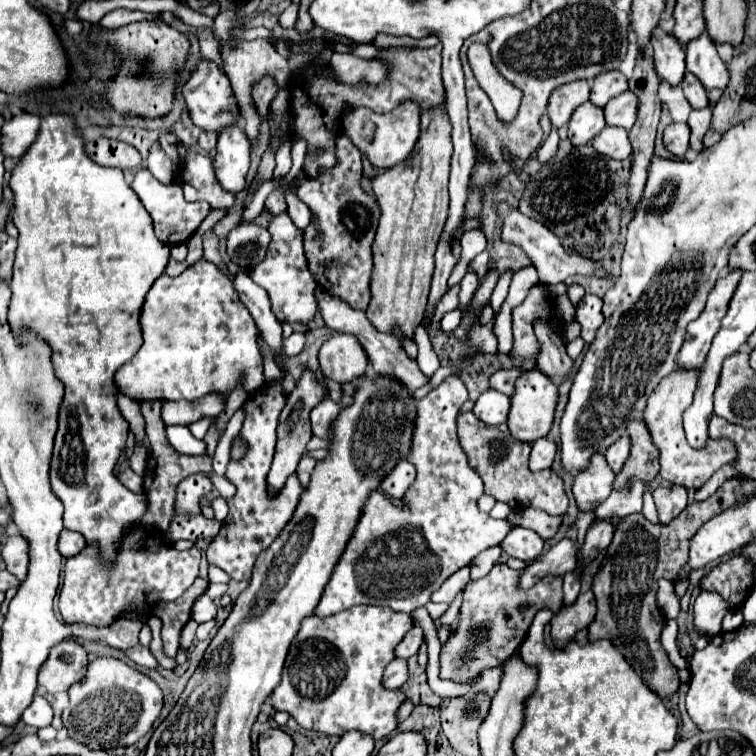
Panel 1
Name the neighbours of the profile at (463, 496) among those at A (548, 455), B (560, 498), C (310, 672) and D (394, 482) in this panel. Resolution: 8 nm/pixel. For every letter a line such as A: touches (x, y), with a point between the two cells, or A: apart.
A: apart
B: touches (467, 454)
C: touches (362, 604)
D: touches (415, 476)

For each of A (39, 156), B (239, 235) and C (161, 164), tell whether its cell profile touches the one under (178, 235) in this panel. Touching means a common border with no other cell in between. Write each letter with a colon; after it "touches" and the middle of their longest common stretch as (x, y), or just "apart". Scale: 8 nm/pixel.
A: touches (148, 215)
B: apart
C: touches (155, 177)

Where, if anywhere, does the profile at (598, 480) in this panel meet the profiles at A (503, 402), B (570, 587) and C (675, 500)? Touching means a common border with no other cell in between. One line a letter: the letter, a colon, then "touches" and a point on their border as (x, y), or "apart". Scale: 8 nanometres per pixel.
A: apart
B: apart
C: apart

